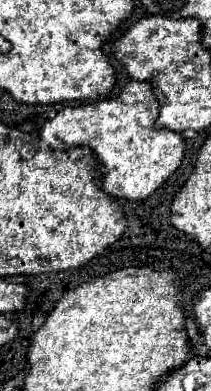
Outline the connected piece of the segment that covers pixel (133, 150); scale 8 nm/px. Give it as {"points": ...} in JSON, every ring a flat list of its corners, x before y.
{"points":[[131,81,117,97,99,99,75,107,65,107,41,127,41,141,51,149,69,149,71,145,89,145,103,165,103,187,119,199,147,199,181,165,187,143,183,135,171,129,157,129,159,103,149,81]]}

